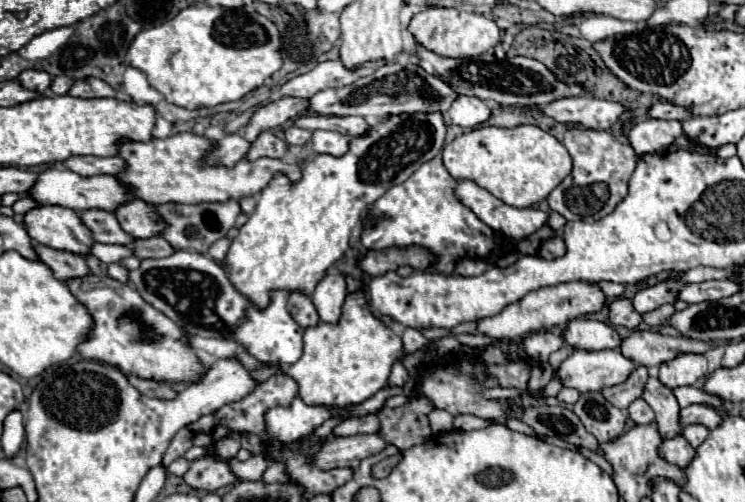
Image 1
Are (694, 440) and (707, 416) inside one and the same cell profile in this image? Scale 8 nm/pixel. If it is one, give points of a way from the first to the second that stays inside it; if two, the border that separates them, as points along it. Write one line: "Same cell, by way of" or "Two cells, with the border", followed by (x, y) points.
Two cells, with the border (681, 428), (687, 427), (688, 425), (700, 424), (704, 425), (704, 427), (707, 427), (710, 430)

